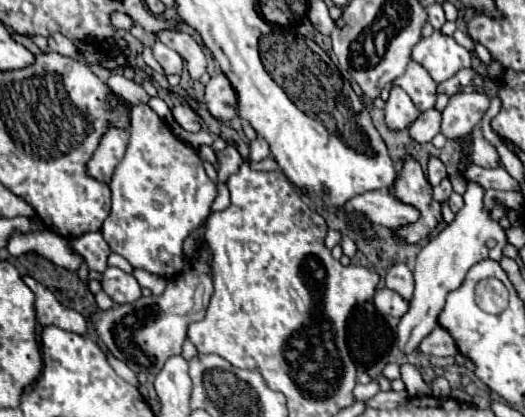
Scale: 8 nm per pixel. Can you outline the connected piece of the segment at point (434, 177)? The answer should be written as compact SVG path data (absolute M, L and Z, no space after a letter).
M430 156L428 158L428 168L426 168L426 178L432 186L438 186L444 178L446 178L446 168L444 164L440 162L440 158L436 156Z

